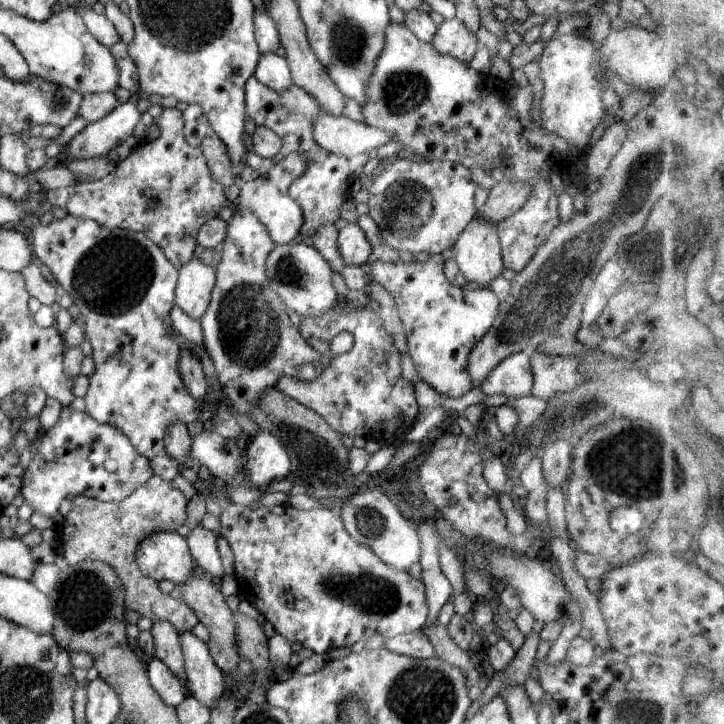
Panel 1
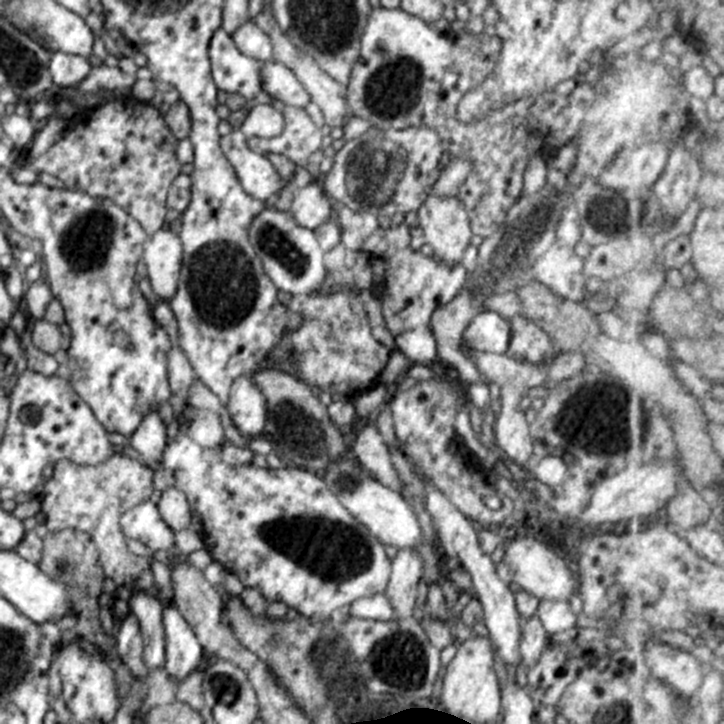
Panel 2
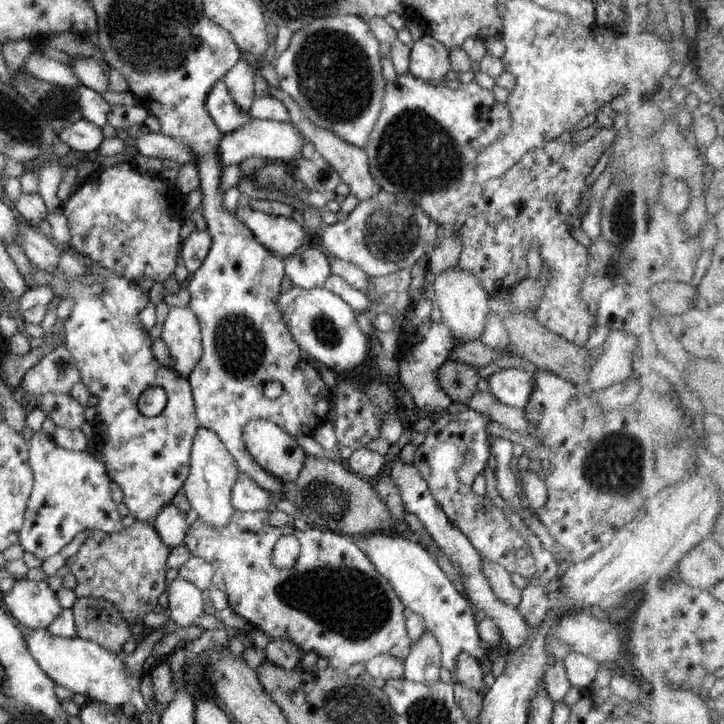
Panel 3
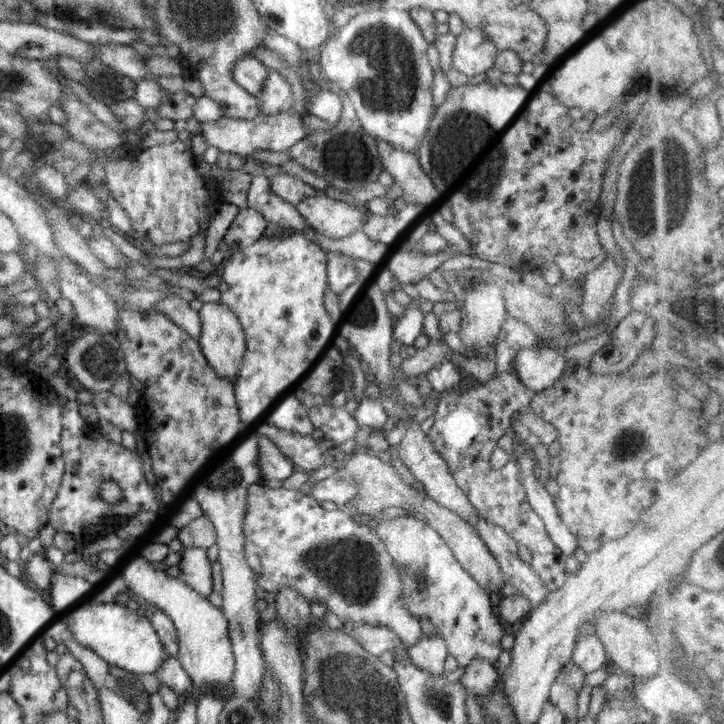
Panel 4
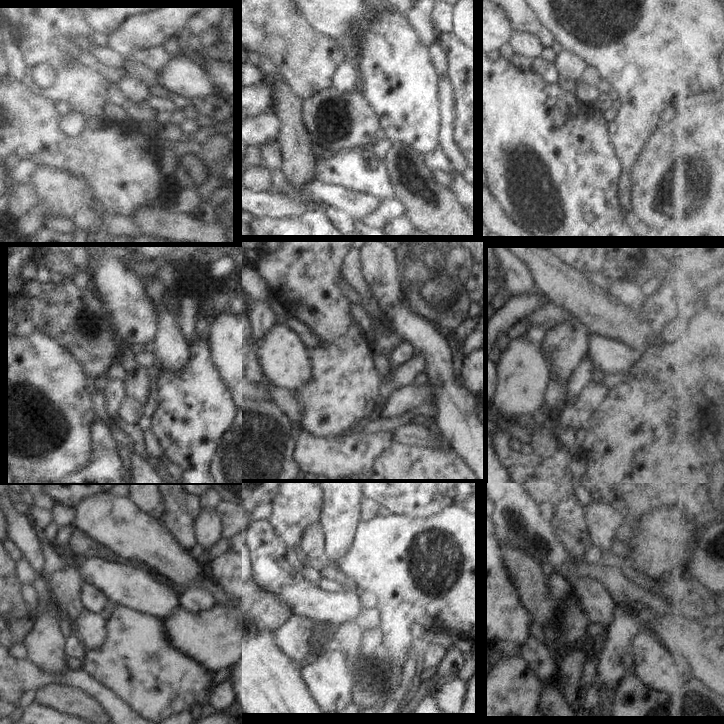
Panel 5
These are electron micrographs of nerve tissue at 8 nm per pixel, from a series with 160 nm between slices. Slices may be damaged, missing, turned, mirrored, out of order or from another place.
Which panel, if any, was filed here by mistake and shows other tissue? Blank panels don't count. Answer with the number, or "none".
none

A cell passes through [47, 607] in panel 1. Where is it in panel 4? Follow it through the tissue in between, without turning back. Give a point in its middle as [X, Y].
[122, 638]

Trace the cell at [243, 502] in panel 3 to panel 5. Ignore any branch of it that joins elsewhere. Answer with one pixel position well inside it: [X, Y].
[342, 458]

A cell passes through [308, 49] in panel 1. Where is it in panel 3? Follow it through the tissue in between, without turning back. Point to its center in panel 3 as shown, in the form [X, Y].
[351, 162]

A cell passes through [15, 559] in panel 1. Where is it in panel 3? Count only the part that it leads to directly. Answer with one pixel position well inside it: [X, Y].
[31, 602]

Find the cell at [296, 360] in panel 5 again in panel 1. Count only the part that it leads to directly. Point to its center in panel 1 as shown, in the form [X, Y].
[266, 461]

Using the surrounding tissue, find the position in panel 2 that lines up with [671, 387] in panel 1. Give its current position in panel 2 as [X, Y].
[638, 345]

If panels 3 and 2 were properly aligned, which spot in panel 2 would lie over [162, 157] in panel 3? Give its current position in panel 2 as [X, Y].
[156, 94]

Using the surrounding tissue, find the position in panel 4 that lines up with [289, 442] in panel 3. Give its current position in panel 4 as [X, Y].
[296, 410]

